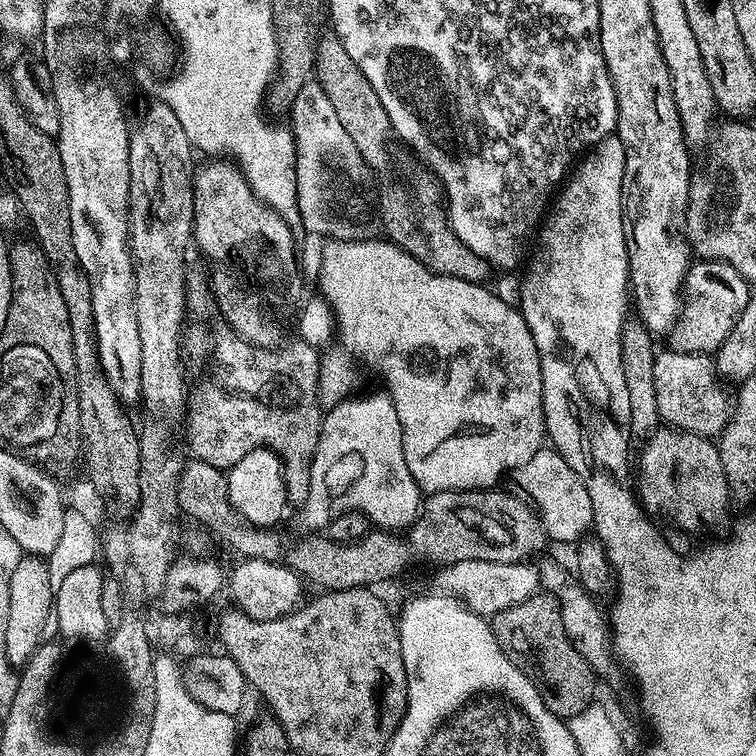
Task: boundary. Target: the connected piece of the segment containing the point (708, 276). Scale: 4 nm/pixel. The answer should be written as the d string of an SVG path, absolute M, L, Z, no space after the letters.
M697 259L688 270L684 280L682 307L675 327L667 335L667 347L674 352L686 354L715 354L726 342L730 330L734 330L736 318L746 310L750 295L750 284L730 266L721 260Z

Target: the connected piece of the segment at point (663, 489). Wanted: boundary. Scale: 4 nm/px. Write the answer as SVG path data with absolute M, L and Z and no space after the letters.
M667 426L654 432L640 456L640 496L643 511L657 512L680 528L712 528L728 516L730 489L722 470L720 449L705 436L678 432Z

